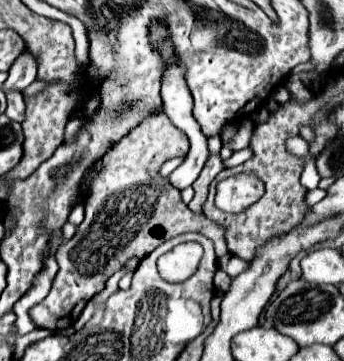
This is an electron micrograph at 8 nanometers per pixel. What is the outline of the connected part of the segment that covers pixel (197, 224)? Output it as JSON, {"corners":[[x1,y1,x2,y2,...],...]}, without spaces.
{"corners":[[155,113,107,151,103,157,105,169,91,183,85,199,85,221,77,227,73,239,57,249,55,259,59,263,59,273,53,279,53,287,49,295,29,311,37,327,52,332,71,327,85,303,99,293,105,287,105,281,131,257,145,257,177,235,201,233,213,241,217,258,228,253,223,227,207,221,203,213,191,213,181,201,181,193,157,173,167,159,173,159,173,129,177,127,165,113]]}

